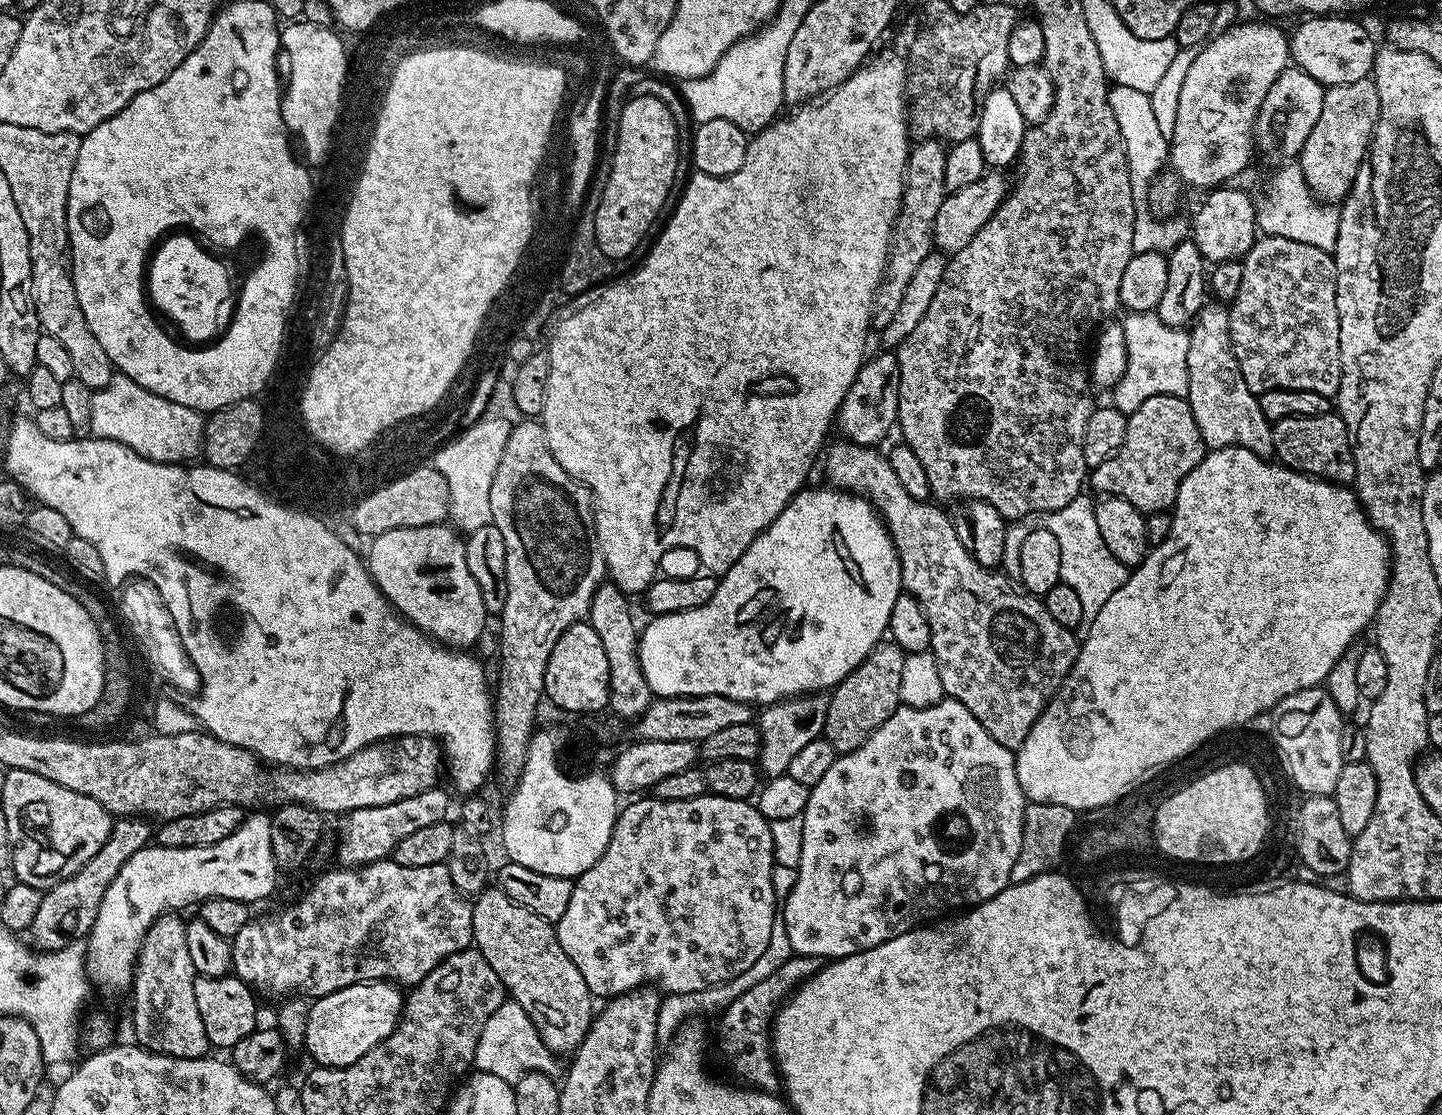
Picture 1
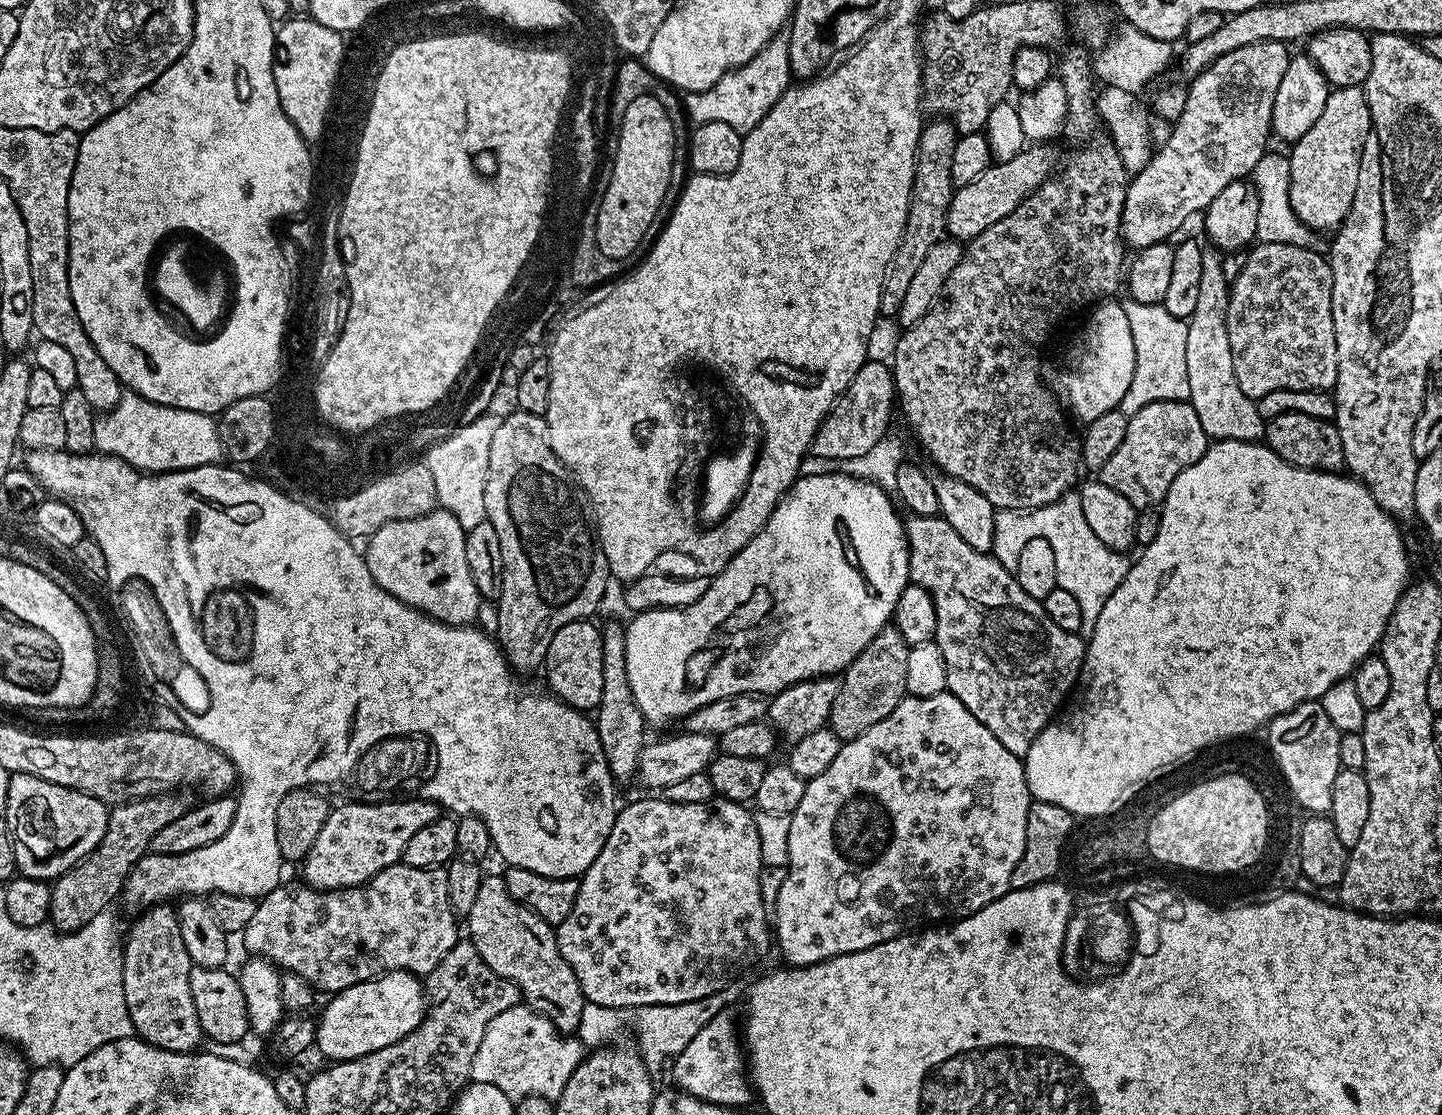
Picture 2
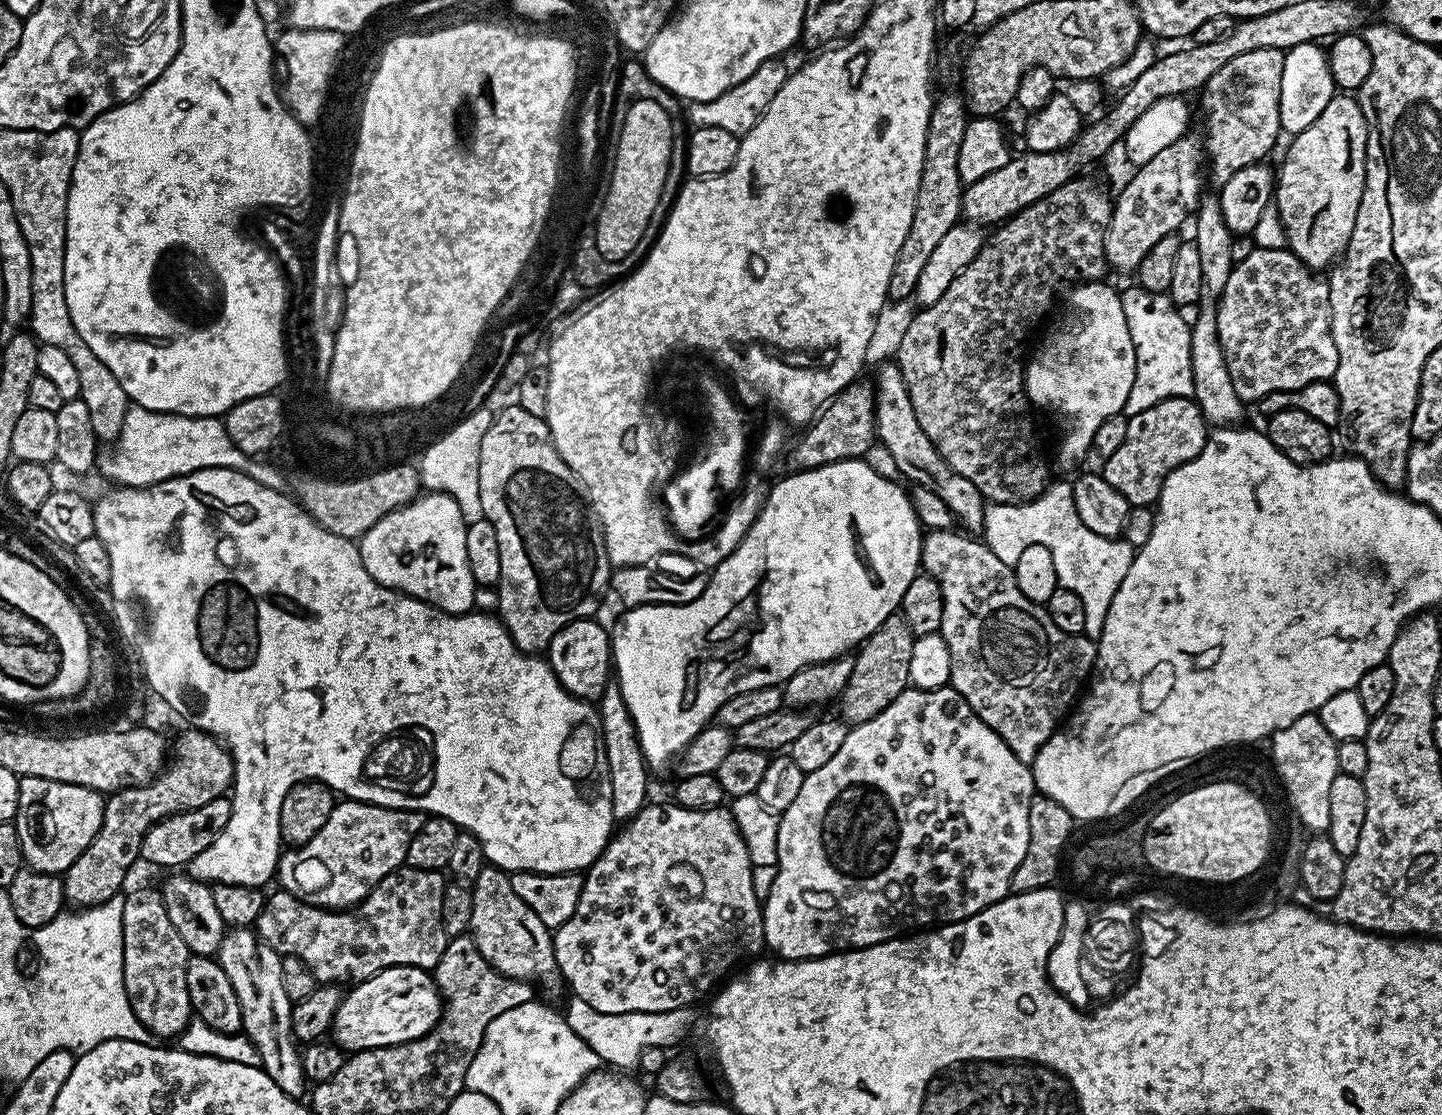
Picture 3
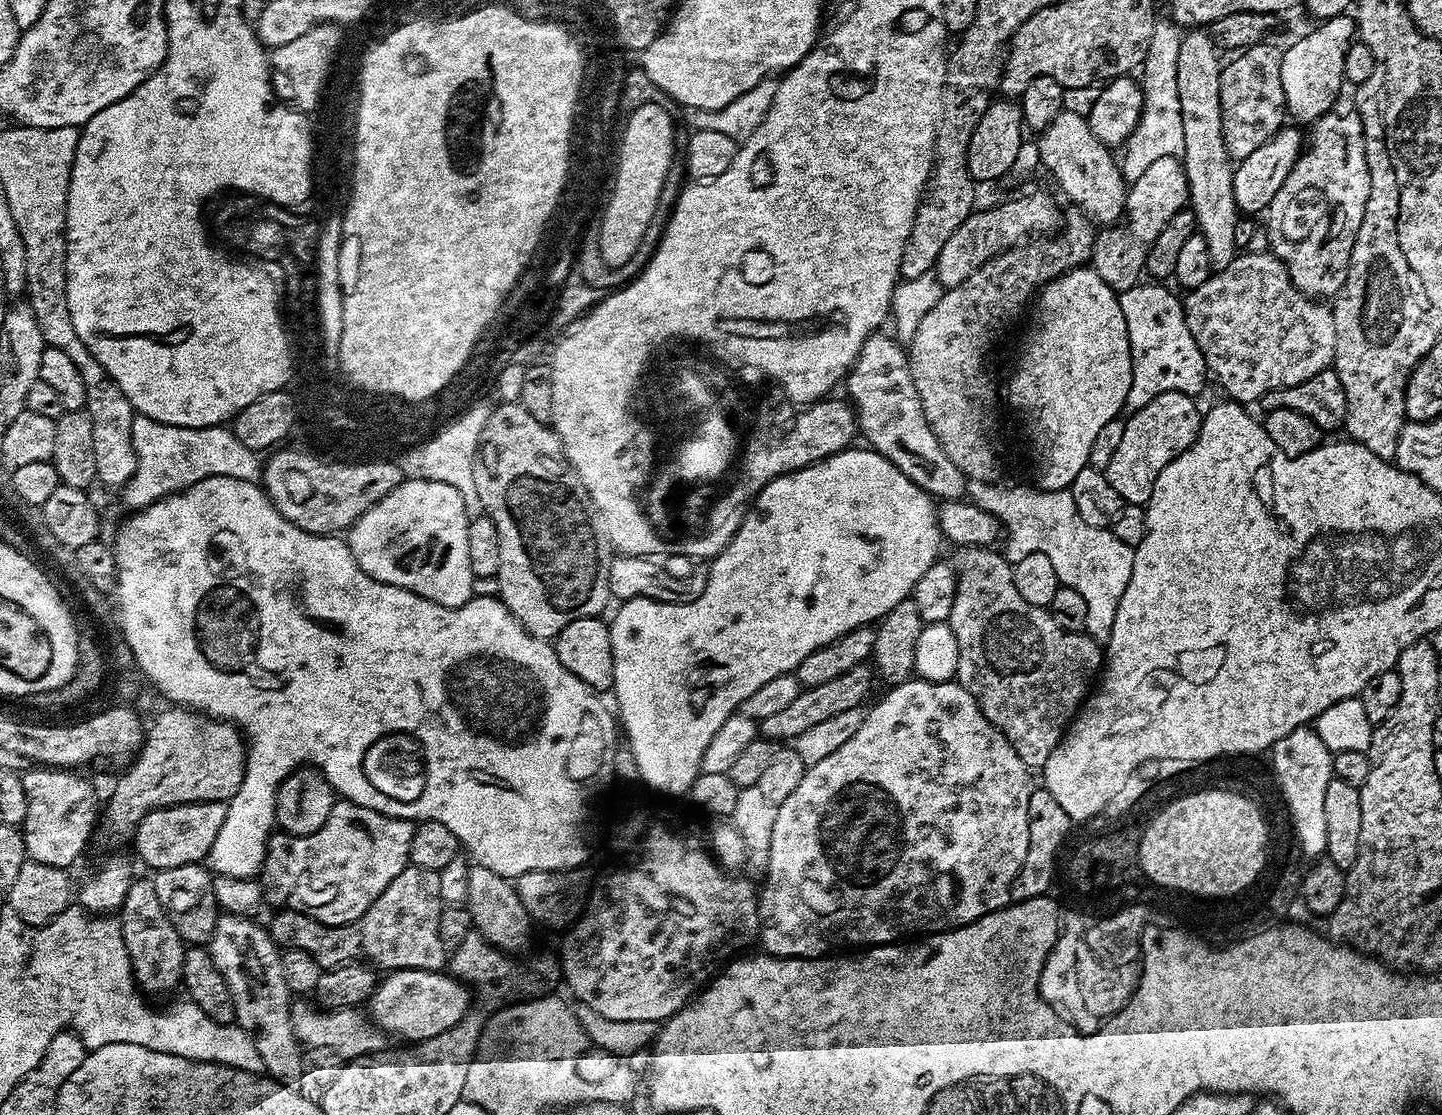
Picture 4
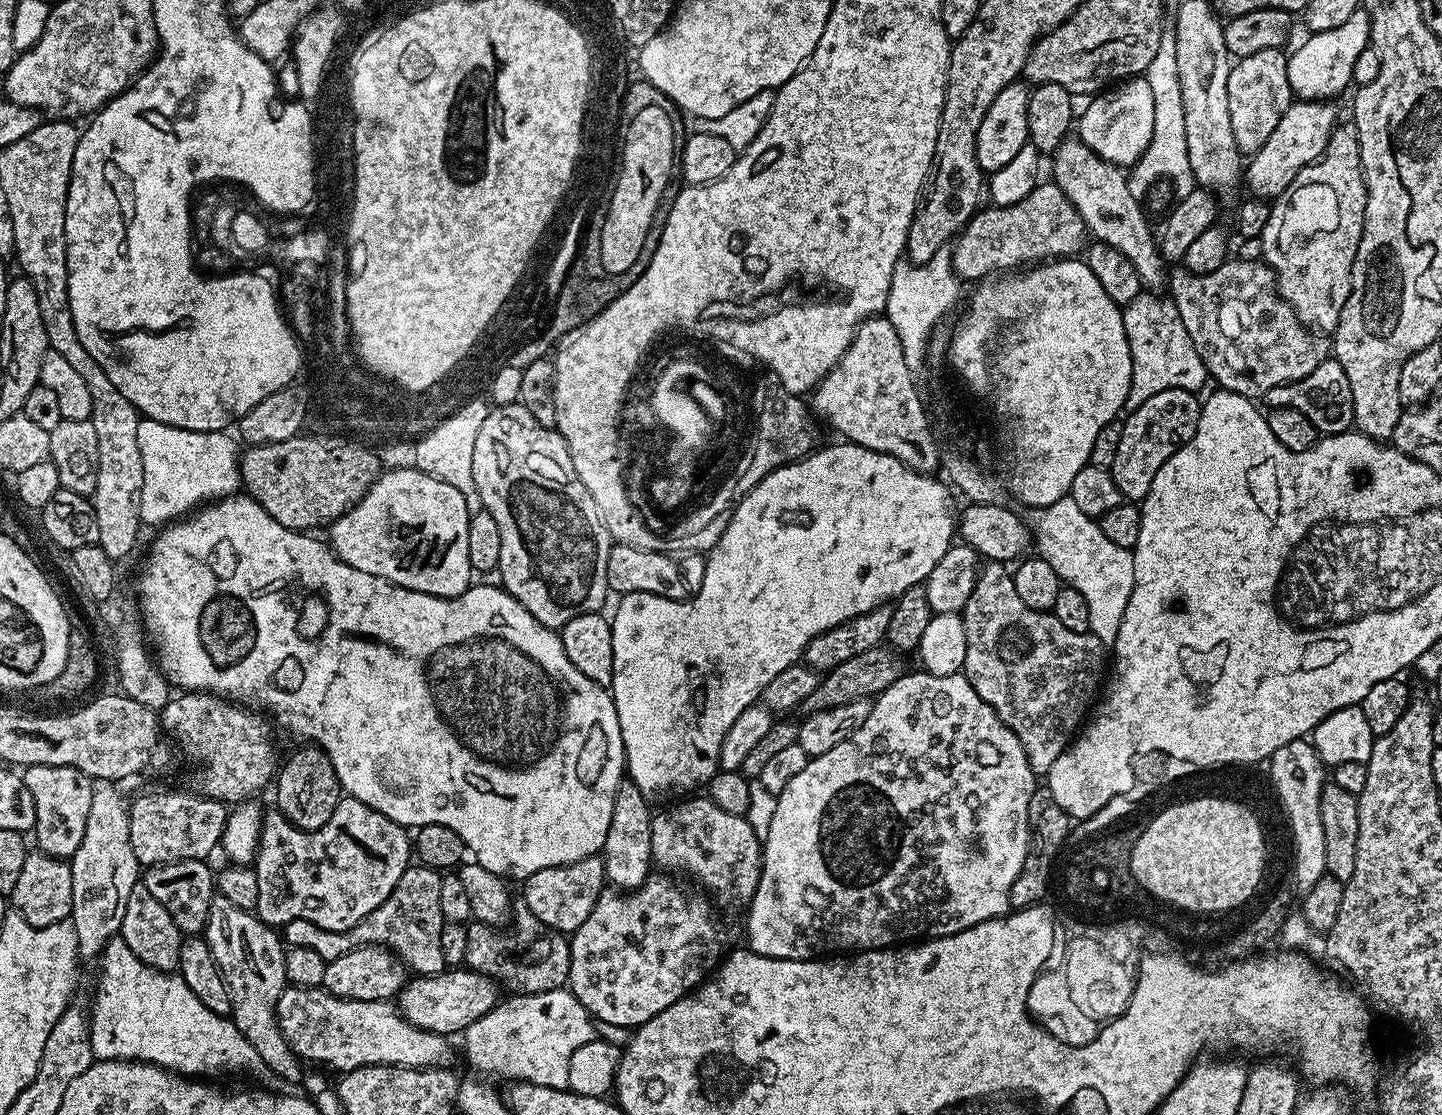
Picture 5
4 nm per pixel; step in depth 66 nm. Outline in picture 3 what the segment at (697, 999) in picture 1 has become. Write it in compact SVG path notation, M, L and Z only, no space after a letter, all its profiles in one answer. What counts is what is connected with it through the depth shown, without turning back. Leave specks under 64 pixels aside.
M571 997L569 1001L564 1015L572 1031L586 1042L603 1063L620 1070L632 1070L628 1068L638 1065L644 1052L652 1048L668 1048L678 1043L694 1024L695 1009L690 1006L670 1011L604 1014L576 997Z

